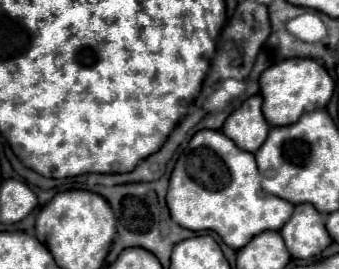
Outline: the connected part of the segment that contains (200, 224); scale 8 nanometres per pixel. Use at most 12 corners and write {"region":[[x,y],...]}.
{"region":[[222,131],[190,139],[170,177],[172,219],[242,249],[294,205],[262,189]]}

